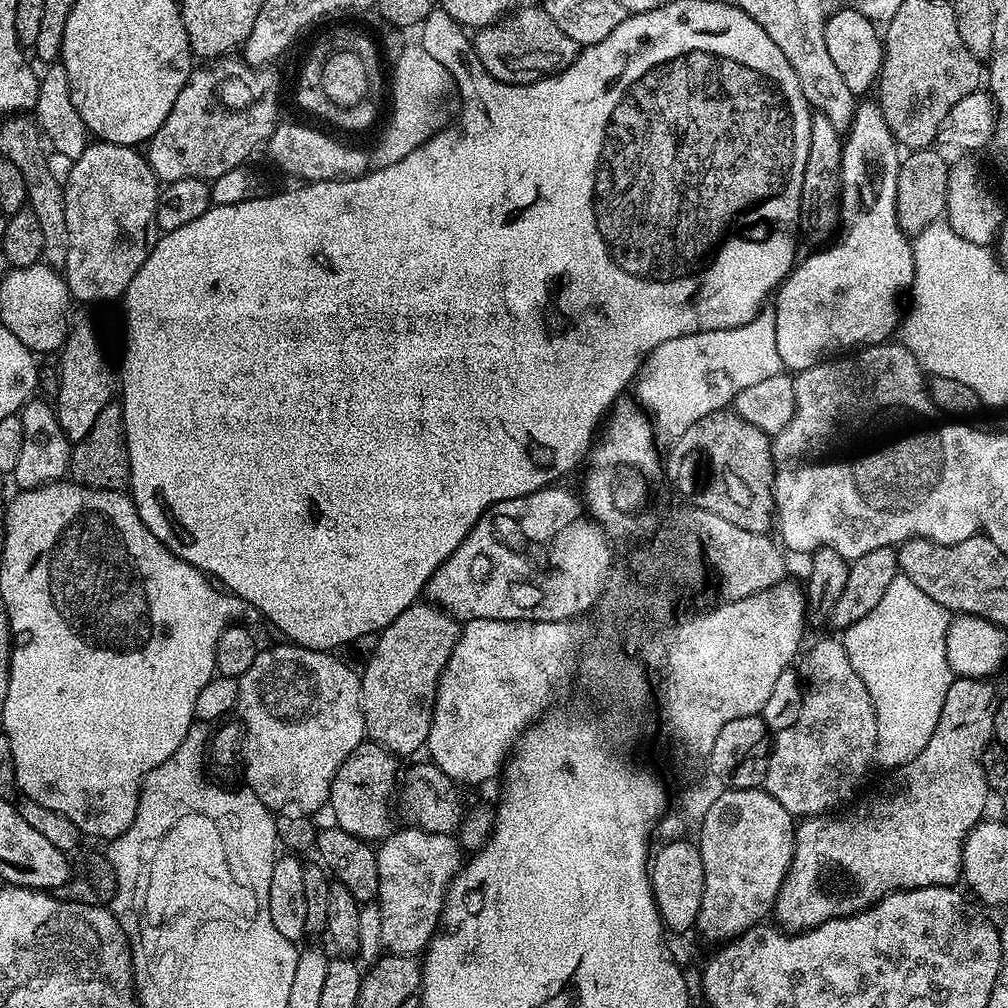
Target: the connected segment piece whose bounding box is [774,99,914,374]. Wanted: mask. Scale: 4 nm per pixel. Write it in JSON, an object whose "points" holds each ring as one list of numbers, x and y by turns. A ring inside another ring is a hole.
{"points":[[875,99,867,100,857,103,852,125,846,129,842,140,844,153,838,173,842,231,831,243,821,247,824,248,821,252,805,260,803,257,788,273,774,296,778,356,781,365,792,374,870,348,873,344,891,341,902,323,900,299,903,296,905,299,912,287,912,240,900,228,896,213,896,187,902,156,896,153,898,145,886,126,879,103]]}

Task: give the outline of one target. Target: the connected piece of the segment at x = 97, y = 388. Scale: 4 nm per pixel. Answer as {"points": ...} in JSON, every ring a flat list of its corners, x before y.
{"points":[[92,324,73,327,58,359,60,385,56,388,54,399,56,417,68,440,84,440,93,429,98,414,102,414,107,404,113,403,118,388,118,372,108,353,108,340]]}

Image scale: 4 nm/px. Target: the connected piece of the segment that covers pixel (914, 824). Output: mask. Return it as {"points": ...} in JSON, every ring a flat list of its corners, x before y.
{"points":[[953,679,950,690,946,690,946,702,942,702,942,714,938,718,938,726,934,726,934,734,930,734,930,742,926,742,926,750,914,758,914,762,903,764,895,769,892,785,885,792,864,800,861,804,853,803,845,816,832,816,836,814,821,814,801,819,796,824,796,845,794,846,794,858,790,862,790,870,782,882,782,890,778,890,778,898,774,909,774,920,781,929,789,933,804,932,808,928,817,928,828,920,836,920,840,916,852,916,855,912,865,912,867,908,878,903,883,896,891,892,903,892,905,888,946,888,955,885,961,879,964,867,962,866,962,854,964,853,964,839,970,834,973,826,985,819,984,807,988,804,990,789,986,782,986,774,982,766,982,754,994,737,994,714,998,703,996,688,988,680]]}

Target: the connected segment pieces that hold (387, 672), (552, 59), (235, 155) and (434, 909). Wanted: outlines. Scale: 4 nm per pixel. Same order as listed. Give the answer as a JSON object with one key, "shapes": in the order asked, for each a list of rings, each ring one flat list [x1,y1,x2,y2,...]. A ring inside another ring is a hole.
{"shapes":[[[417,602,402,610,402,614,390,626,379,633,375,641,376,649,368,660,360,677,360,701,364,715,364,730,367,739,381,744,385,750,403,758,416,752,428,743,428,735,432,729,434,706,436,705,436,687,440,681,442,670,454,650,460,637,461,625,455,616,448,615,442,608,431,602]],[[521,6,504,19,497,20,495,24,488,24,485,28,479,29,475,33,474,43,482,66,486,66,486,70,495,80,501,80,507,84,533,84,543,76,555,76,566,71,578,55,578,45,574,42,574,38,562,34,554,18,550,18,550,14,546,14,540,6,536,8]],[[220,58,215,63,208,62,200,68,193,67,186,86,178,90,174,110,166,122,152,135,146,144,148,164,154,170,156,179,164,184,173,184,182,178,198,178,214,181,226,170,234,170,245,163,244,160,256,147,272,137,280,116,280,76,272,66,253,66,243,58]],[[404,826,401,832,393,831,384,837,376,848,378,858,378,901,382,914,382,942,393,956,419,957,428,947,432,935,440,926,440,915,444,912,444,900,448,887,462,867,462,849,455,835,430,833,425,829]]]}

